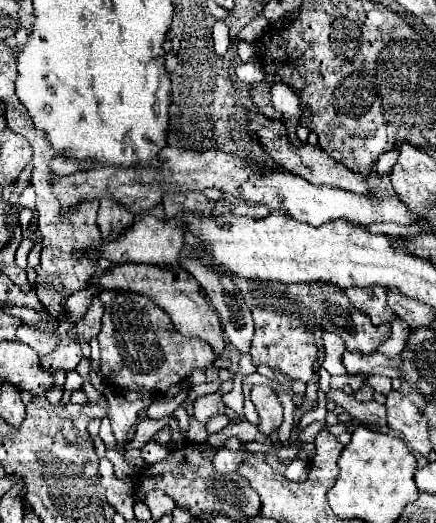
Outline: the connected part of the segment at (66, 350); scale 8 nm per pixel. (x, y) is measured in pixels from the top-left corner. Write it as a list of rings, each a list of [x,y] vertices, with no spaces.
[[[61,337],[57,347],[47,353],[47,355],[41,355],[39,357],[39,363],[45,371],[53,371],[53,369],[65,369],[65,371],[71,371],[77,367],[77,363],[81,361],[83,353],[81,353],[81,347],[79,343],[71,341],[69,337]]]

